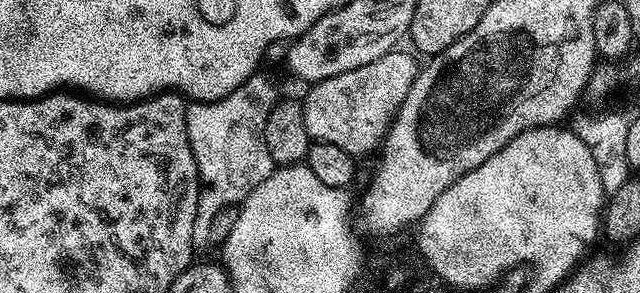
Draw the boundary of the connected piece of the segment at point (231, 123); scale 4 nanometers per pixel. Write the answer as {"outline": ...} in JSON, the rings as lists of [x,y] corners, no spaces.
{"outline":[[[263,72],[252,74],[233,92],[224,94],[221,100],[187,102],[187,135],[193,148],[193,160],[197,160],[201,183],[195,221],[196,243],[207,242],[209,224],[213,224],[213,216],[217,216],[217,212],[239,206],[253,188],[257,188],[257,184],[265,181],[276,169],[269,156],[269,148],[265,148],[265,124],[276,104],[275,86]]]}

